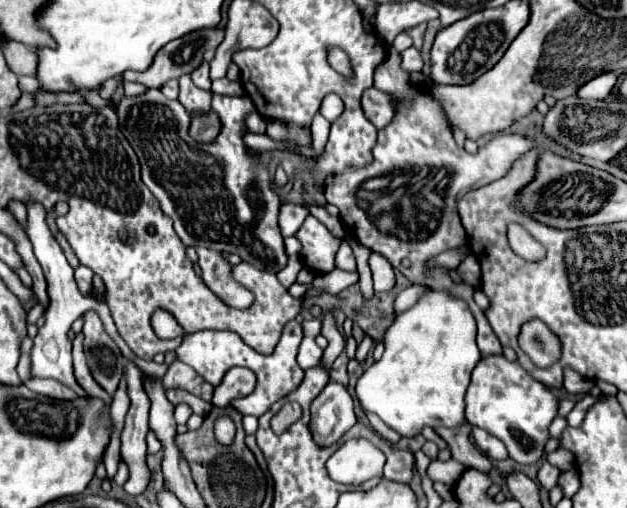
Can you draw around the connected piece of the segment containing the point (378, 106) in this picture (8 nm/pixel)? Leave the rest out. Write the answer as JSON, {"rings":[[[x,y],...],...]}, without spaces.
{"rings":[[[371,87],[363,93],[363,111],[377,129],[383,129],[395,115],[395,103],[391,97],[387,97],[387,93]]]}

